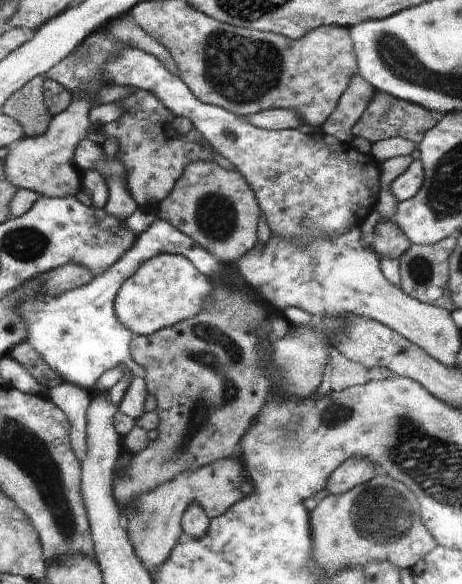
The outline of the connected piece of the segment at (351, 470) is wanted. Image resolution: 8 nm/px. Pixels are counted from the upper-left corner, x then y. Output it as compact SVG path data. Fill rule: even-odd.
M351 457L333 470L325 487L329 490L329 493L341 495L341 493L349 491L351 487L365 483L365 481L375 477L377 475L375 467L377 465L371 463L367 457Z

